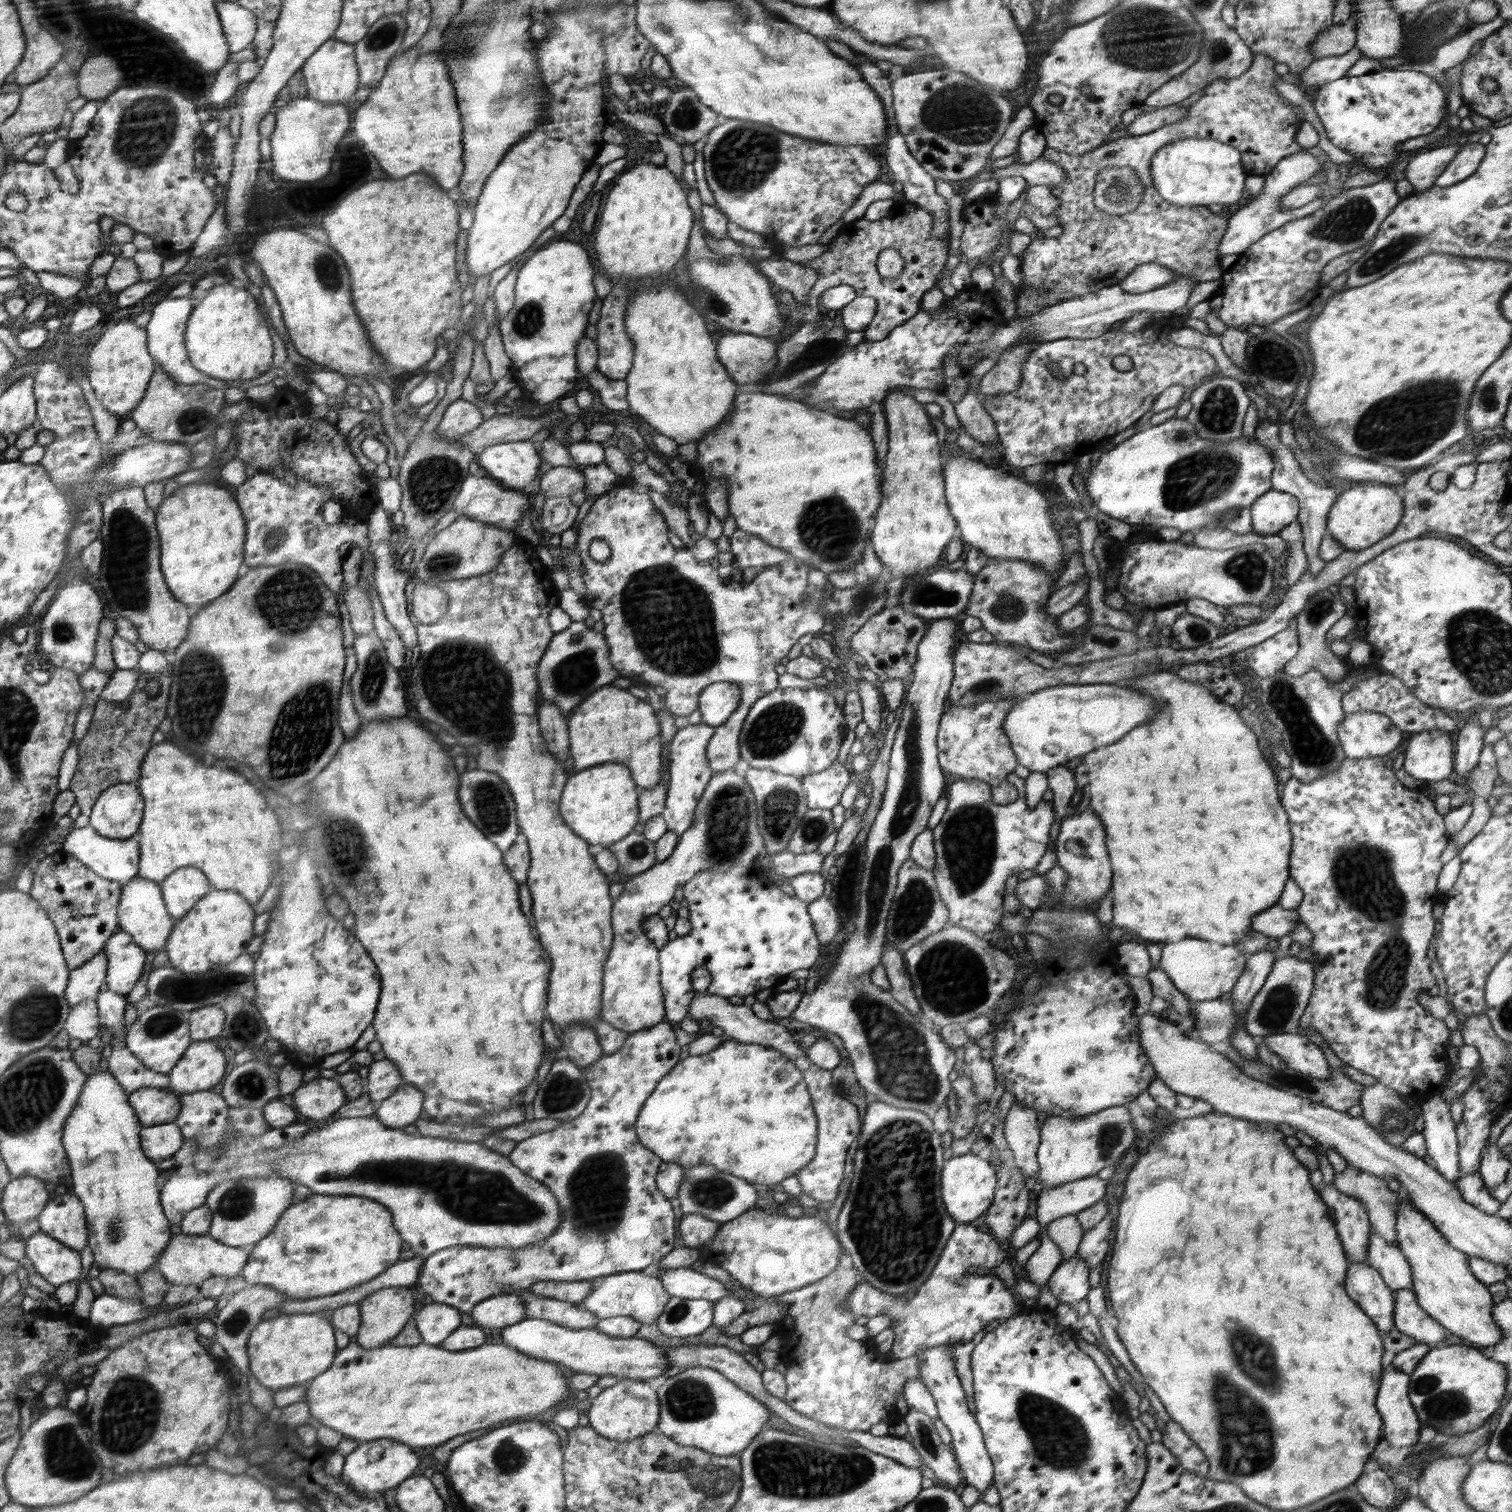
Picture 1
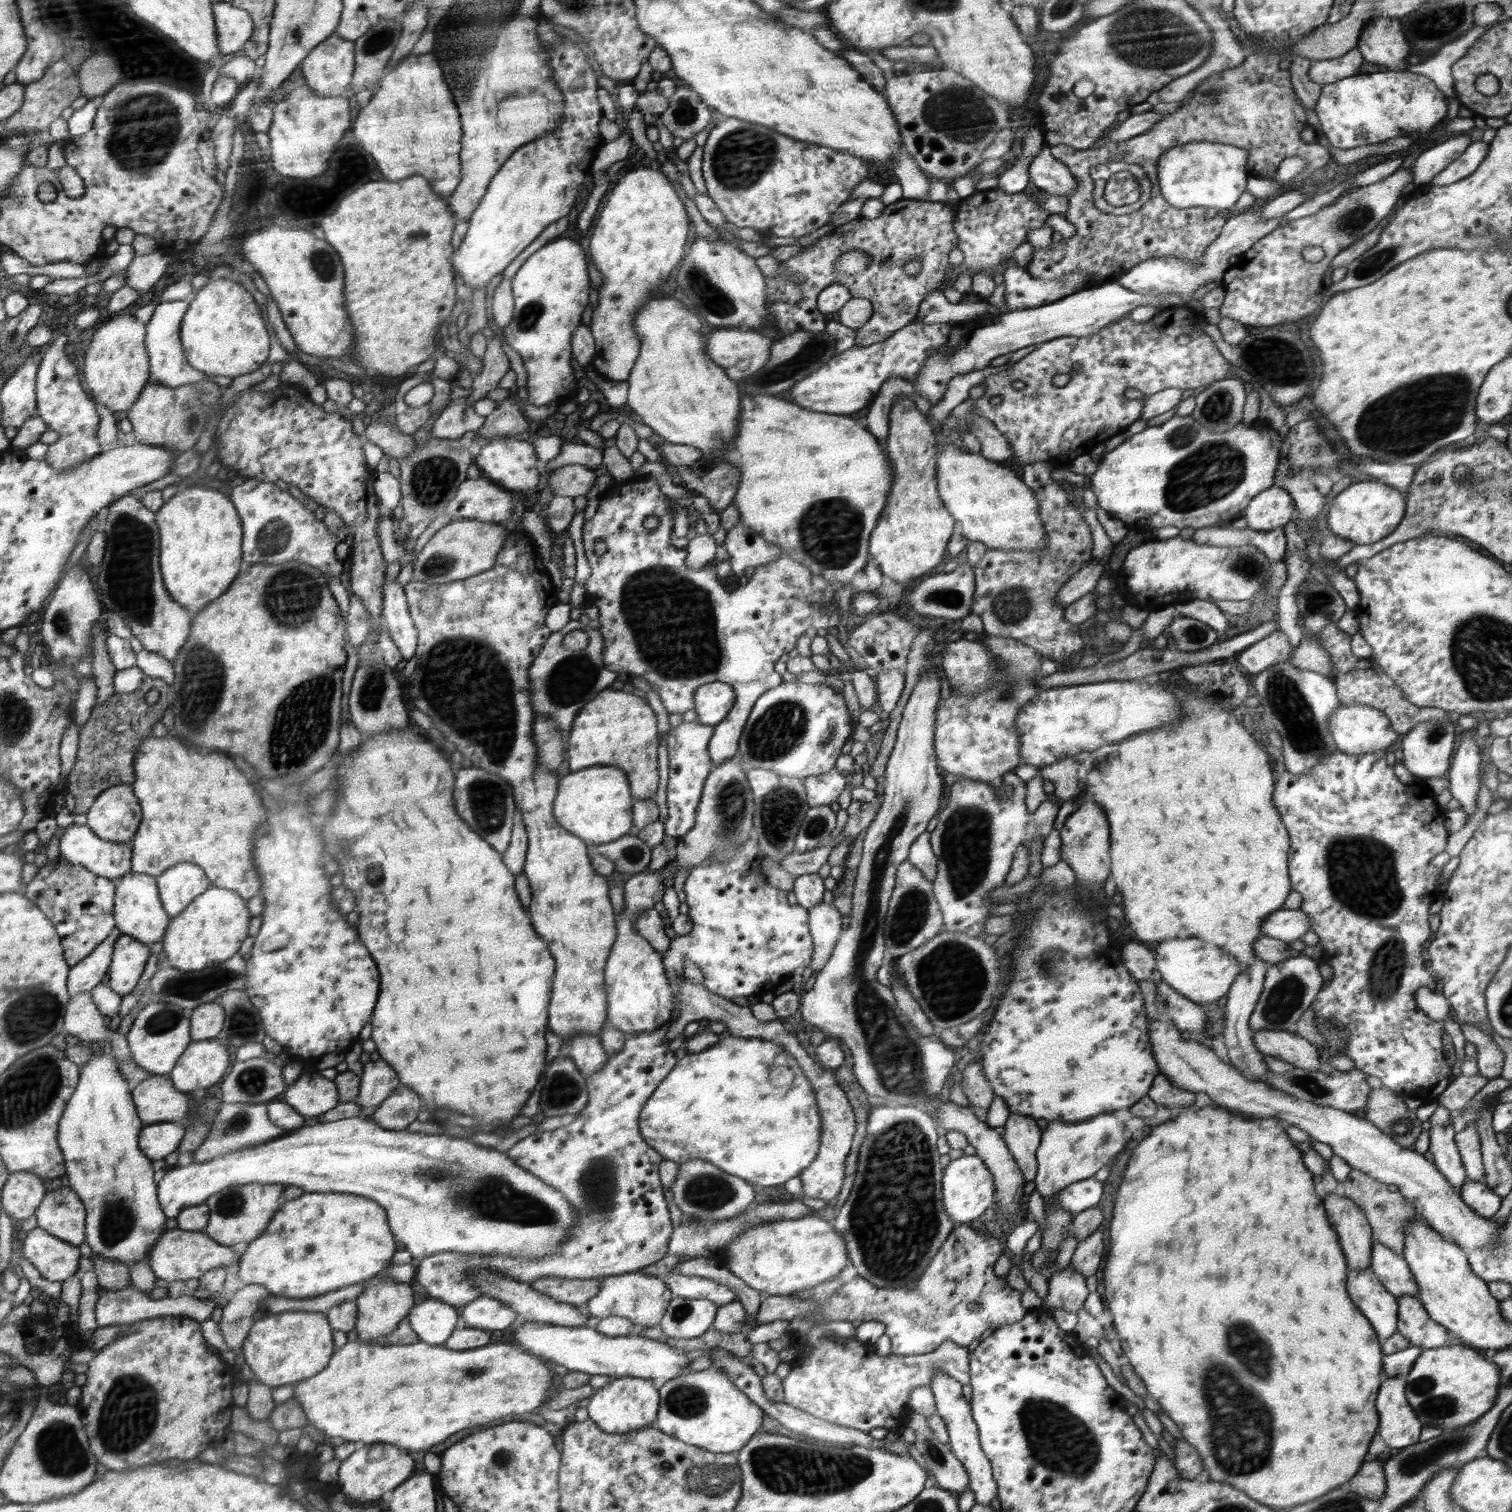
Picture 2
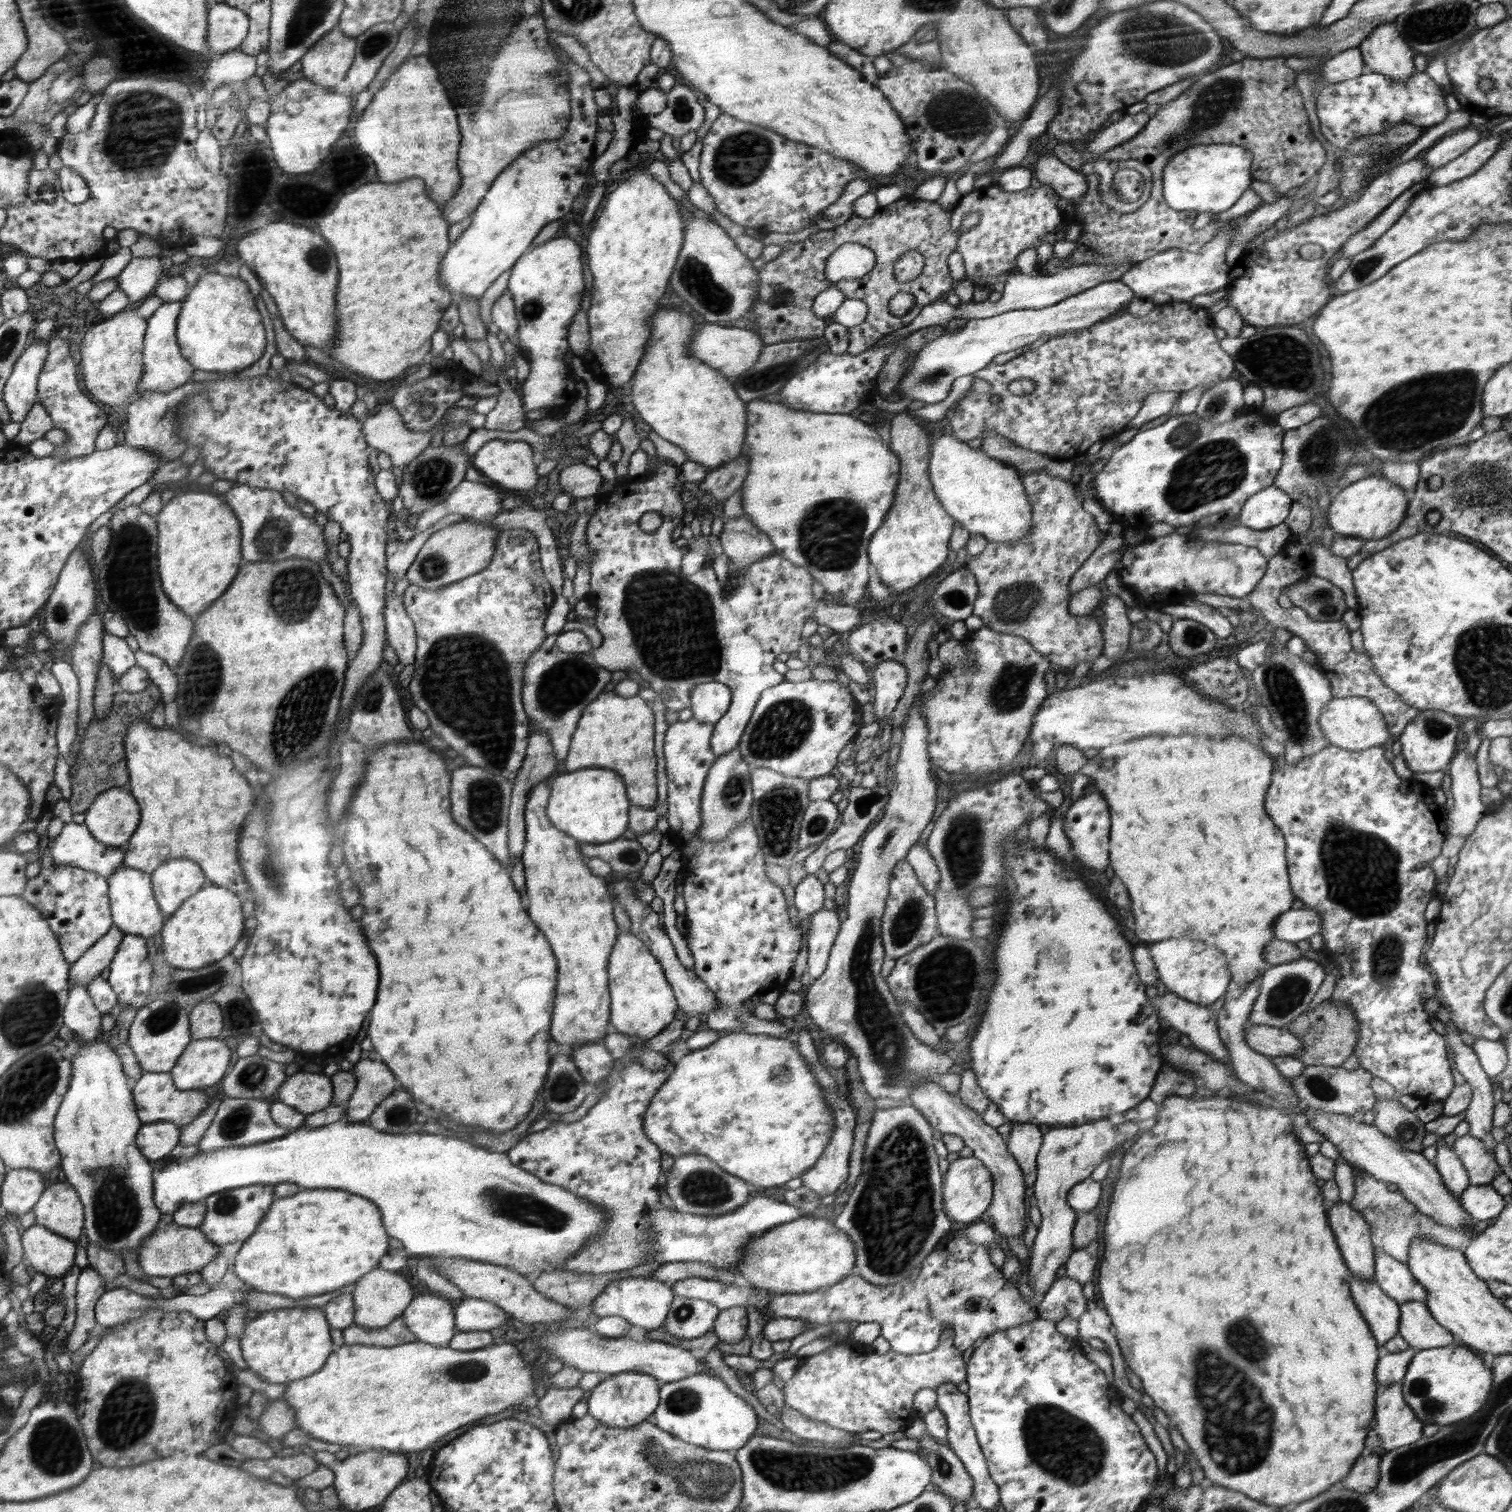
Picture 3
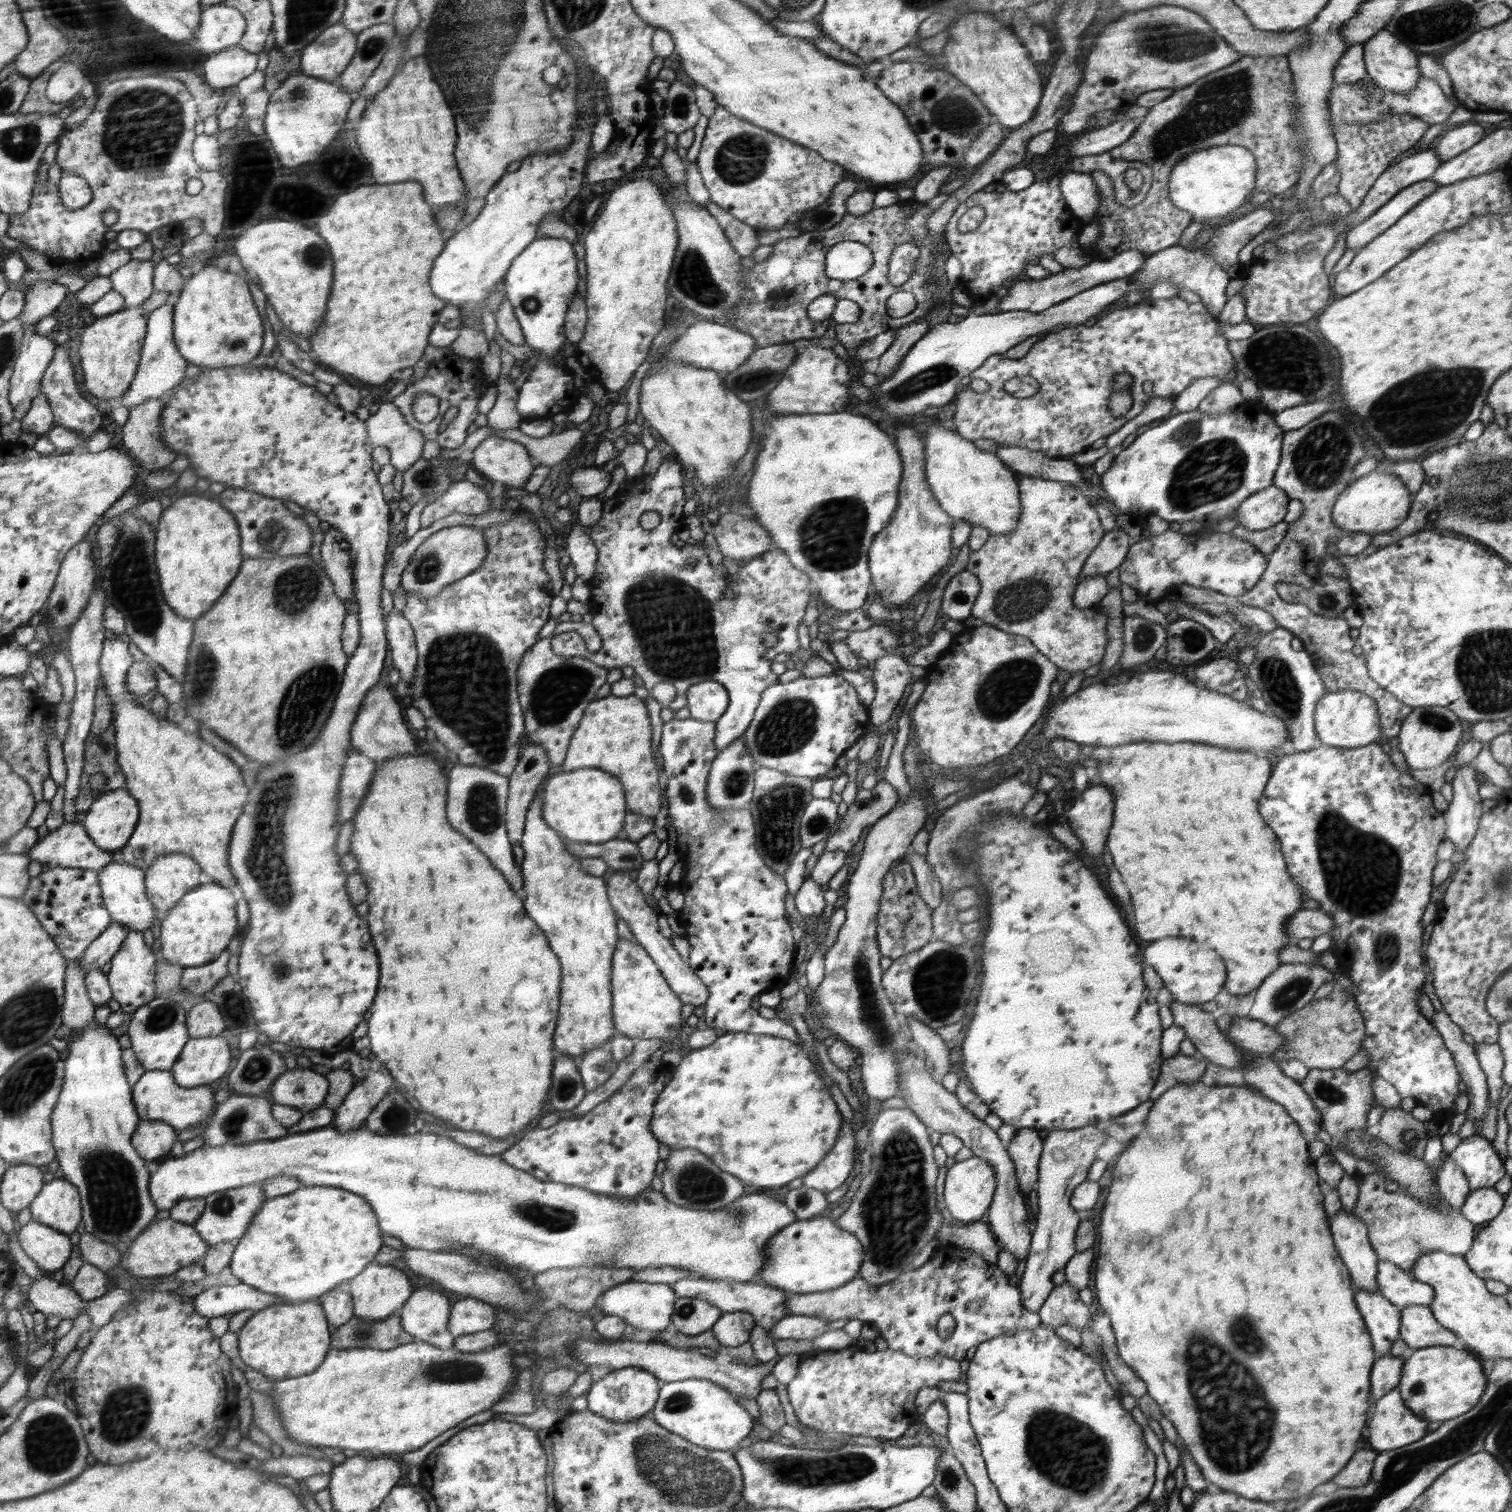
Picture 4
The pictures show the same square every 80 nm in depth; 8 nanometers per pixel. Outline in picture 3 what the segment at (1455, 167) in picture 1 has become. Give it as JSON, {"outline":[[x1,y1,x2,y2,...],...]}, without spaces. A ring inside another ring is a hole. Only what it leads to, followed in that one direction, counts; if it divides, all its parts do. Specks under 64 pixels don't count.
{"outline":[[1500,133,1494,137,1488,136,1486,139,1473,144,1458,158,1433,170,1427,178,1427,182,1431,187,1443,187,1475,173,1497,151,1503,138,1507,135,1505,133]]}

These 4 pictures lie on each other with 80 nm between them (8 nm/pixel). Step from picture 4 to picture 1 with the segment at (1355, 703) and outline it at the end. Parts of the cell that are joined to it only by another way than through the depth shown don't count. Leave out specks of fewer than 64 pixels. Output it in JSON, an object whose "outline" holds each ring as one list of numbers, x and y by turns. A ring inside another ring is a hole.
{"outline":[[1360,710,1345,713,1345,719,1338,727,1338,742,1348,758,1375,758,1387,756,1389,752,1398,748,1402,742,1402,733,1387,716,1379,712]]}

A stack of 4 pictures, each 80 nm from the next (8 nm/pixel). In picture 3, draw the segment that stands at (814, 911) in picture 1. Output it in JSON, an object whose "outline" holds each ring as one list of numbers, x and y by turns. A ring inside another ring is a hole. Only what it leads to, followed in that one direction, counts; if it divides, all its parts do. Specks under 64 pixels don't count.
{"outline":[[825,907,813,912,809,921,808,967,805,974,810,975,813,981,818,980,826,970,830,950,839,933,841,921,836,909,829,910]]}

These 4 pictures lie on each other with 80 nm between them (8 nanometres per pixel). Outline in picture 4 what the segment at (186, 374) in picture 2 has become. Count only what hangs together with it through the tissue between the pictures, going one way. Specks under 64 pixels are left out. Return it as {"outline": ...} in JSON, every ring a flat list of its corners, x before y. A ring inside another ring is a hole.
{"outline":[[172,295,172,298,162,308,148,316,149,331,144,345,143,362,140,365,139,374,128,394,122,398,107,400,112,406,111,409,119,406,126,406,131,409,148,399,163,397,185,379,184,372,186,372,186,366,189,362,178,352,173,339,173,314,176,300,177,295]]}

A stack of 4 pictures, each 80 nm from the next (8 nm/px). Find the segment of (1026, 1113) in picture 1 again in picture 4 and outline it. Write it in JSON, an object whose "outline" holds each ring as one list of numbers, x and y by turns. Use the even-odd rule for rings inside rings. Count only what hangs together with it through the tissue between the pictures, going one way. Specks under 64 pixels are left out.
{"outline":[[1017,1129,1007,1151,1015,1163,1015,1173,1019,1181,1020,1192,1025,1196,1028,1192,1032,1192,1036,1182,1039,1182,1038,1162,1041,1162,1040,1154,1043,1154,1043,1150,1038,1130]]}

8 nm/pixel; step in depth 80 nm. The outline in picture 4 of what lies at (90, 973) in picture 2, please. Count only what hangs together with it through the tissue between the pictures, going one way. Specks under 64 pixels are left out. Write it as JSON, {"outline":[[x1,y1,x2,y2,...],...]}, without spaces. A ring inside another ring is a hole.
{"outline":[[114,920,111,927,87,950,87,955,83,957,81,964,84,972,88,974,92,968,109,968,112,960,127,943,131,932,131,928]]}

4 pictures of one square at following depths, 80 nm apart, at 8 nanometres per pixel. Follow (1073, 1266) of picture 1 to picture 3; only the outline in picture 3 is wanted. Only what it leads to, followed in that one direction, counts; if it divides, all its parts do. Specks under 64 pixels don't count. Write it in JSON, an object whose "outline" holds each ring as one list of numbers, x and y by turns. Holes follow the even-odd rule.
{"outline":[[1068,1275,1056,1279,1037,1306,1039,1316,1050,1319,1055,1324,1066,1316,1078,1321,1087,1311,1088,1300,1084,1296,1082,1285]]}

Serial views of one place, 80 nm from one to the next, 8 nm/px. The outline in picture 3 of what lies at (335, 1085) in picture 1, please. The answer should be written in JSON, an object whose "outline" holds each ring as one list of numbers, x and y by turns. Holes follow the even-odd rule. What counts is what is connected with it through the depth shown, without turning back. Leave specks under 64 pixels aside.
{"outline":[[298,1070,284,1081,278,1094,282,1104,305,1115,315,1114,332,1105,334,1085,325,1074]]}

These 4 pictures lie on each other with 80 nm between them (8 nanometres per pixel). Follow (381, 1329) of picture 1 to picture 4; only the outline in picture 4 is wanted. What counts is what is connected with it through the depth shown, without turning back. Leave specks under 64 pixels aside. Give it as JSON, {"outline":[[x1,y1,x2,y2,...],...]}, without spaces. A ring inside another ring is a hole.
{"outline":[[376,1261,370,1263,358,1276,347,1283,354,1298,354,1315,366,1320,384,1320,392,1314,397,1314,412,1294,412,1286,406,1274,402,1274,392,1265,383,1266]]}

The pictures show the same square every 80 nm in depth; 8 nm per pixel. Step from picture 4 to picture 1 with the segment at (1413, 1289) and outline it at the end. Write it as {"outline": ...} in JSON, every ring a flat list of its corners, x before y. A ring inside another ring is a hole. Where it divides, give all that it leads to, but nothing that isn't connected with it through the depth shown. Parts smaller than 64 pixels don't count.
{"outline":[[1372,1231,1368,1250,1364,1261,1380,1273,1392,1291,1411,1290,1411,1266,1396,1244,1389,1243,1383,1236]]}

